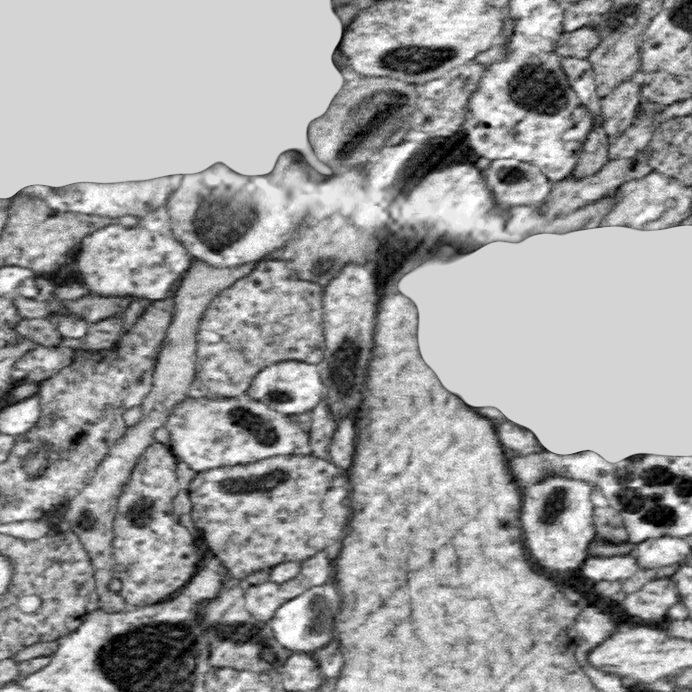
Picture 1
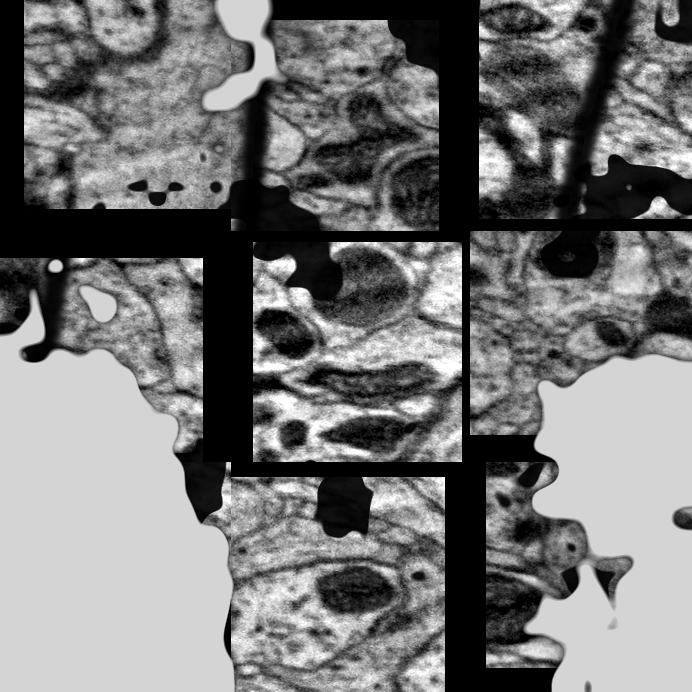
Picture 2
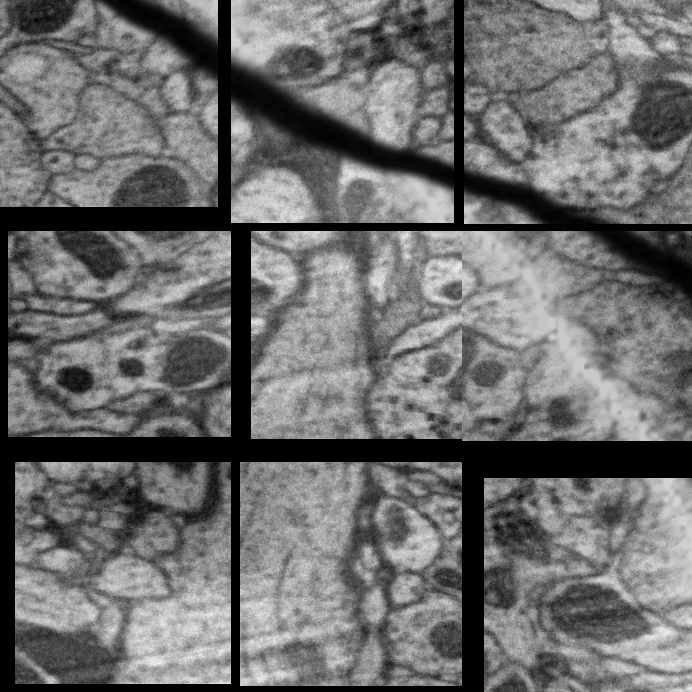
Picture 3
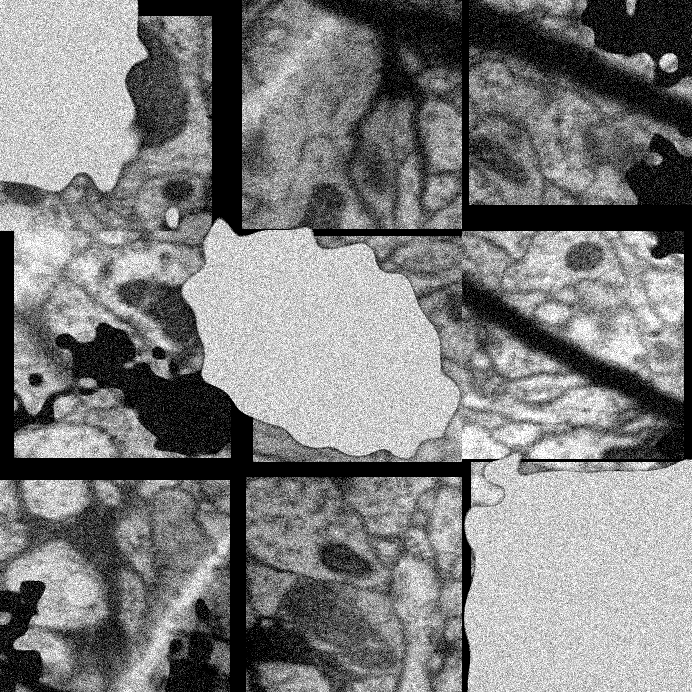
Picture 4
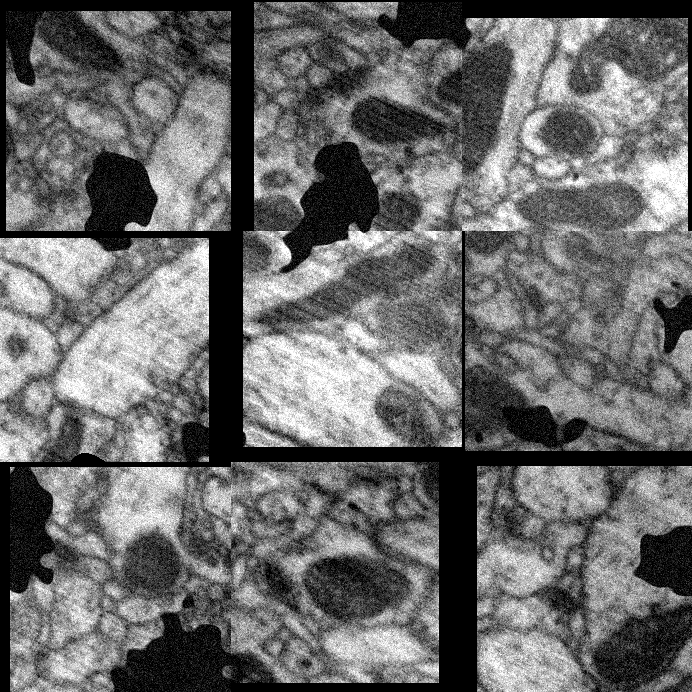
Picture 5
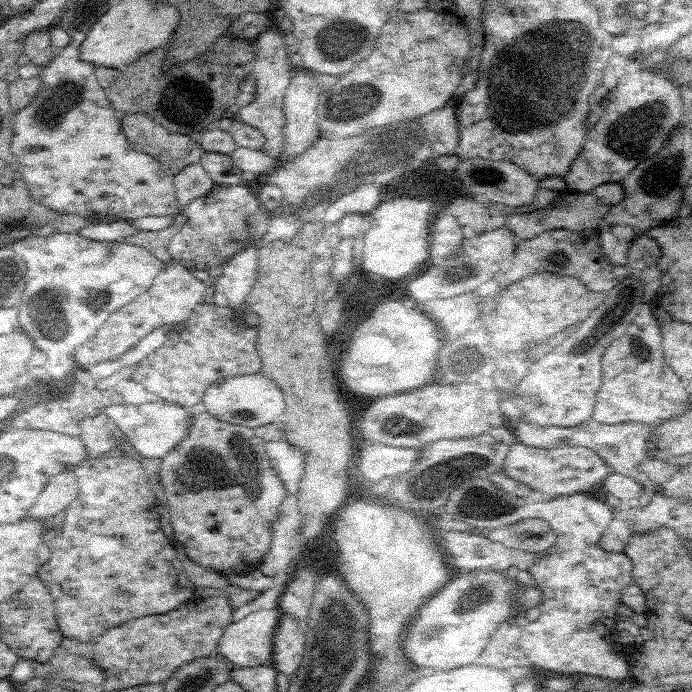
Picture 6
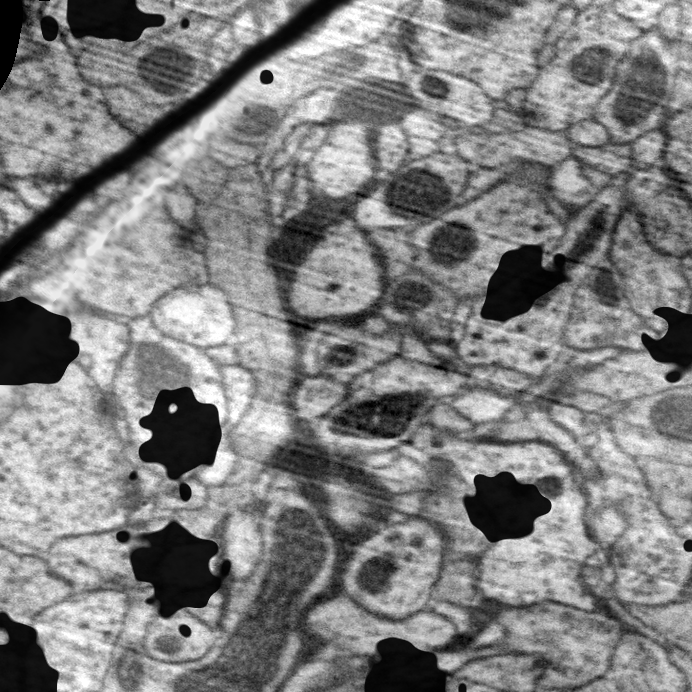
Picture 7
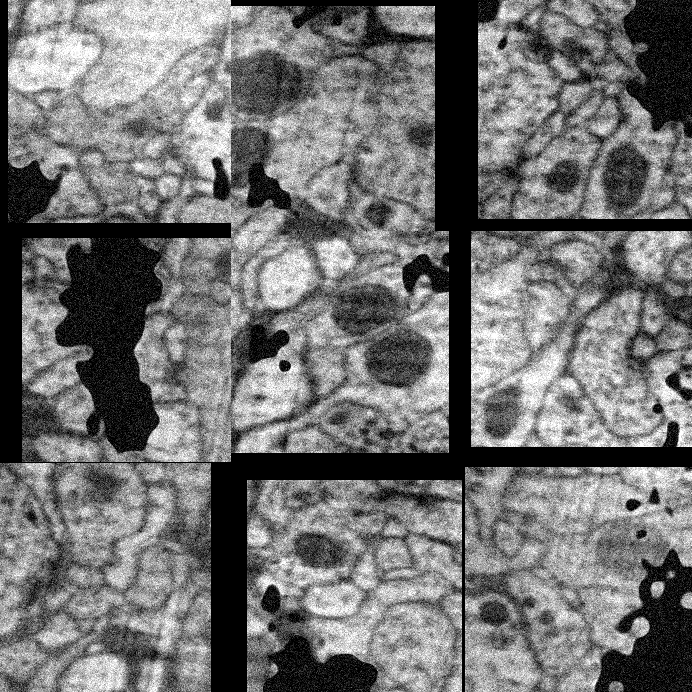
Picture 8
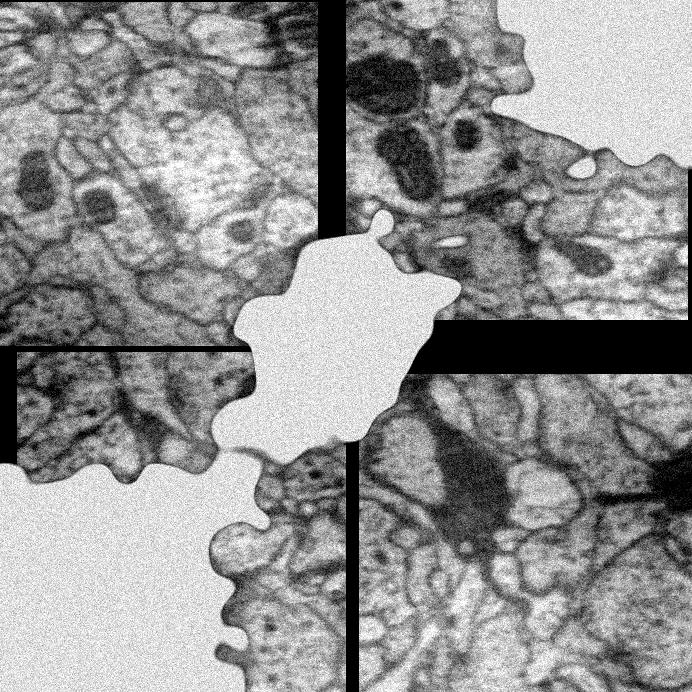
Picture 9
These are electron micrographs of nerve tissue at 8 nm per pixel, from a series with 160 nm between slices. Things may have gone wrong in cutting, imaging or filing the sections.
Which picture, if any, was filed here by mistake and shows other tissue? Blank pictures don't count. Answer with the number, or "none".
5

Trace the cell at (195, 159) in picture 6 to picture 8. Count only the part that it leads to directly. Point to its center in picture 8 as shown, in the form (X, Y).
(114, 185)

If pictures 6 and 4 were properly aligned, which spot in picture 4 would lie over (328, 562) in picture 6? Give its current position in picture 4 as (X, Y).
(384, 58)

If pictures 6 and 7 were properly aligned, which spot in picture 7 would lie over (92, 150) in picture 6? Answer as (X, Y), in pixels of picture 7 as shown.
(66, 108)

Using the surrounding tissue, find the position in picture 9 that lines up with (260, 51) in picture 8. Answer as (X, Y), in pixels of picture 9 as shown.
(388, 50)

